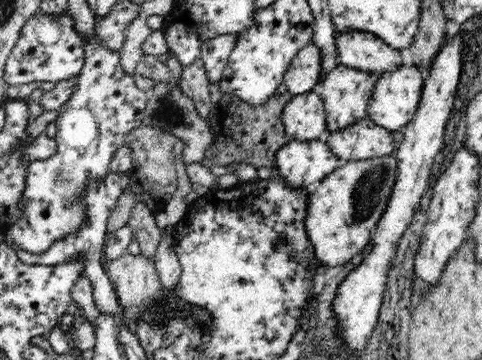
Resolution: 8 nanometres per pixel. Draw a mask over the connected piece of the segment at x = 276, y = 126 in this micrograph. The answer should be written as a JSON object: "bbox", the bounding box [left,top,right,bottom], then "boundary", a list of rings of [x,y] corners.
{"bbox":[206,84,293,169],"boundary":[[[283,84],[264,105],[250,105],[236,96],[224,94],[220,102],[213,106],[206,120],[213,136],[213,142],[206,152],[208,163],[222,166],[234,162],[238,165],[252,165],[257,169],[261,166],[274,167],[276,151],[290,141],[289,136],[285,134],[281,114],[285,104],[288,104],[292,98],[293,95]]]}

